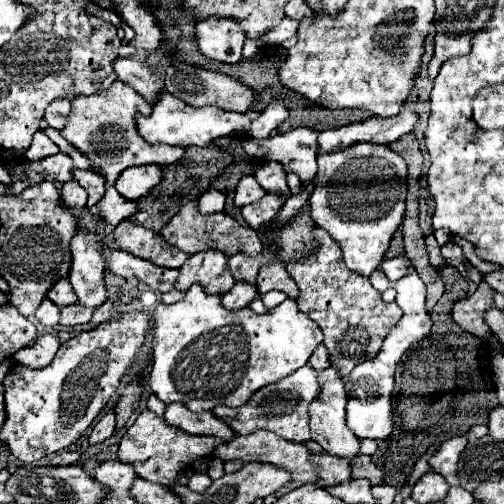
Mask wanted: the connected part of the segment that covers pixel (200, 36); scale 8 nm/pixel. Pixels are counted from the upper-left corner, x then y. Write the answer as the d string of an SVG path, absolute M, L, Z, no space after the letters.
M230 18L200 20L194 26L194 32L196 32L198 48L204 56L224 64L240 62L246 36L238 28L236 20Z

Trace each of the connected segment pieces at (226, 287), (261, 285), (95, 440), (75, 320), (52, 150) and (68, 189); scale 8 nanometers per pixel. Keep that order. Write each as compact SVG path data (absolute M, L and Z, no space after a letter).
M216 250L192 254L180 268L174 288L186 292L192 284L200 284L208 294L226 294L234 286L226 262L228 258Z
M272 260L272 262L264 262L260 272L258 272L258 294L266 294L270 290L282 290L288 294L288 298L296 300L298 298L298 286L294 284L294 280L290 278L290 274L286 272L284 264L278 262L278 260Z
M108 410L108 412L106 412L106 414L96 422L96 426L92 428L90 444L100 444L100 442L104 442L106 438L110 438L112 432L114 432L114 426L116 426L114 410Z
M74 304L74 306L62 308L60 324L70 328L70 326L78 326L78 324L88 324L90 318L92 318L92 310L90 308L82 308L80 304Z
M38 130L36 134L34 134L34 140L32 140L32 146L30 146L30 150L26 152L26 160L42 160L42 158L46 158L46 156L52 156L52 154L56 154L58 152L58 146L42 132L42 130Z
M70 180L62 186L62 200L64 200L64 206L68 206L68 208L84 208L86 190L76 180Z

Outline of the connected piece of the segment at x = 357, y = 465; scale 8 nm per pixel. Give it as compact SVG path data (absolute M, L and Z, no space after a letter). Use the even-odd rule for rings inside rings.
M356 456L356 460L352 462L352 478L366 478L372 486L382 484L384 480L382 470L372 462L370 456Z

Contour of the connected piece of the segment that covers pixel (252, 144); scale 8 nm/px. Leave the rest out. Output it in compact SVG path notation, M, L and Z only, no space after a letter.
M298 128L266 139L246 137L244 152L252 158L278 162L286 170L298 174L302 184L312 184L316 166L316 138L318 134L310 128Z

